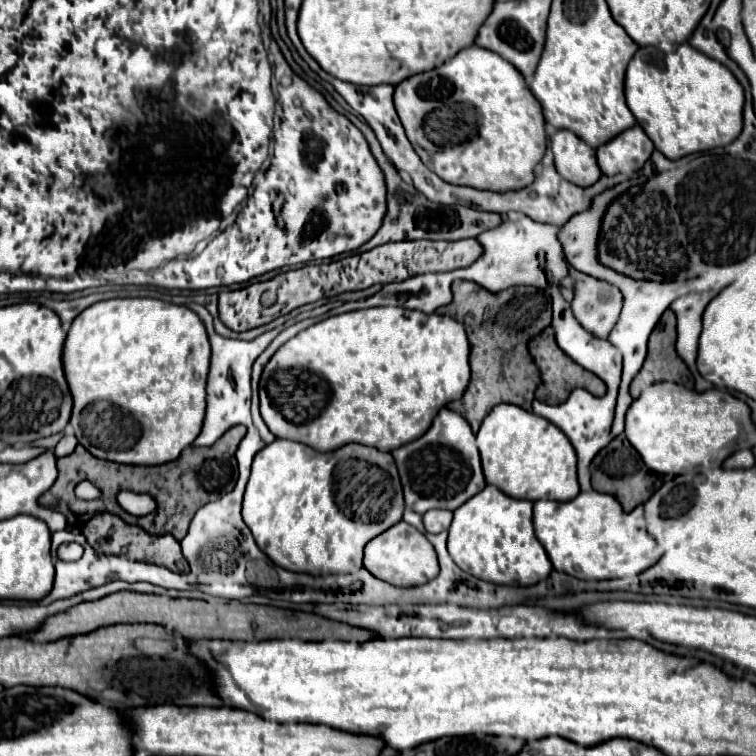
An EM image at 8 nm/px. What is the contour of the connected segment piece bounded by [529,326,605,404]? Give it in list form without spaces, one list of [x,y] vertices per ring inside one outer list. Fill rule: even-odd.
[[[545,328],[541,334],[537,334],[535,338],[529,340],[529,352],[531,352],[531,358],[533,362],[537,364],[539,368],[539,374],[541,374],[541,384],[539,388],[535,390],[535,398],[539,402],[547,402],[547,404],[561,404],[569,398],[571,390],[575,388],[585,388],[589,390],[591,394],[595,396],[603,396],[605,394],[605,382],[597,376],[593,376],[589,370],[583,370],[579,364],[575,364],[555,342],[555,334],[553,334],[553,328]]]

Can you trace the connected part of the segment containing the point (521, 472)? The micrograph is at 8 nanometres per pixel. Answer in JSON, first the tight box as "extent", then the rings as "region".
{"extent":[476,404,579,502],"region":[[[497,404],[485,416],[485,420],[476,434],[476,444],[481,452],[483,474],[487,478],[487,484],[499,486],[507,496],[513,496],[519,500],[531,500],[531,502],[543,500],[543,498],[555,500],[555,502],[567,502],[579,494],[575,448],[569,442],[569,438],[543,416],[537,416],[537,414],[527,412],[513,404]]]}

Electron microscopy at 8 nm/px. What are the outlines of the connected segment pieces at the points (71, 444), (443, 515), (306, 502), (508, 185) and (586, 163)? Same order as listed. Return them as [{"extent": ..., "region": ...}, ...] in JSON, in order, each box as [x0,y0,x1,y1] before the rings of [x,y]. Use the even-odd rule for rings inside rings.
[{"extent":[55,430,77,458],"region":[[[67,430],[67,434],[65,434],[65,436],[61,438],[61,442],[55,446],[55,456],[59,458],[59,456],[69,456],[69,454],[73,454],[75,446],[77,446],[77,438],[75,438],[73,432]]]},{"extent":[423,510,453,534],"region":[[[429,510],[423,514],[423,524],[425,524],[427,532],[437,534],[437,532],[443,532],[449,528],[451,518],[453,518],[453,514],[447,510]]]},{"extent":[243,440,403,574],"region":[[[275,440],[273,444],[267,444],[259,454],[255,454],[253,466],[251,466],[251,476],[245,488],[245,498],[243,498],[243,520],[249,526],[249,530],[253,532],[253,538],[257,542],[257,546],[281,568],[291,570],[291,572],[307,572],[307,574],[349,574],[353,570],[359,570],[363,566],[363,548],[365,544],[379,536],[381,532],[385,532],[387,528],[391,528],[393,524],[397,524],[403,516],[403,490],[401,490],[401,482],[399,482],[399,474],[397,474],[397,466],[395,460],[391,456],[391,452],[381,452],[377,448],[369,448],[363,444],[345,444],[333,452],[317,452],[311,446],[305,446],[301,442],[293,442],[293,440]]]},{"extent":[393,44,547,192],"region":[[[477,44],[463,48],[433,72],[421,72],[397,84],[393,100],[415,152],[429,170],[449,184],[505,192],[533,182],[533,168],[541,162],[547,148],[545,120],[519,70],[499,54]]]},{"extent":[549,130,601,186],"region":[[[557,130],[549,140],[555,156],[555,168],[565,180],[579,186],[591,186],[599,180],[601,170],[597,166],[595,150],[577,138],[575,132]]]}]

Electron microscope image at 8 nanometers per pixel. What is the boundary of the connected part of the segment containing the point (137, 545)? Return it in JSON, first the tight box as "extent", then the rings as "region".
{"extent":[83,512,189,572],"region":[[[101,512],[95,514],[85,526],[83,526],[83,534],[87,536],[89,544],[97,550],[97,552],[107,552],[107,554],[127,554],[133,560],[145,560],[145,562],[155,562],[161,564],[173,572],[189,572],[189,564],[185,560],[185,556],[181,554],[181,546],[179,542],[171,536],[171,534],[163,534],[163,536],[153,536],[149,532],[145,532],[141,526],[131,526],[125,524],[119,516],[111,514],[111,512]]]}

